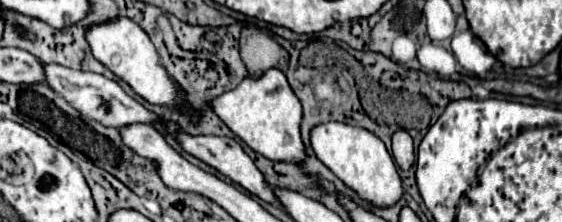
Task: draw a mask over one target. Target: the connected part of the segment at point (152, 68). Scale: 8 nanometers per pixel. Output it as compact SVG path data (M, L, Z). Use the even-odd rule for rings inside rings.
M114 18L102 24L94 24L86 28L86 40L92 48L96 60L100 60L106 68L110 68L116 76L126 80L136 94L140 94L150 104L180 104L182 96L176 94L176 84L160 64L160 56L152 46L148 34L130 18Z

